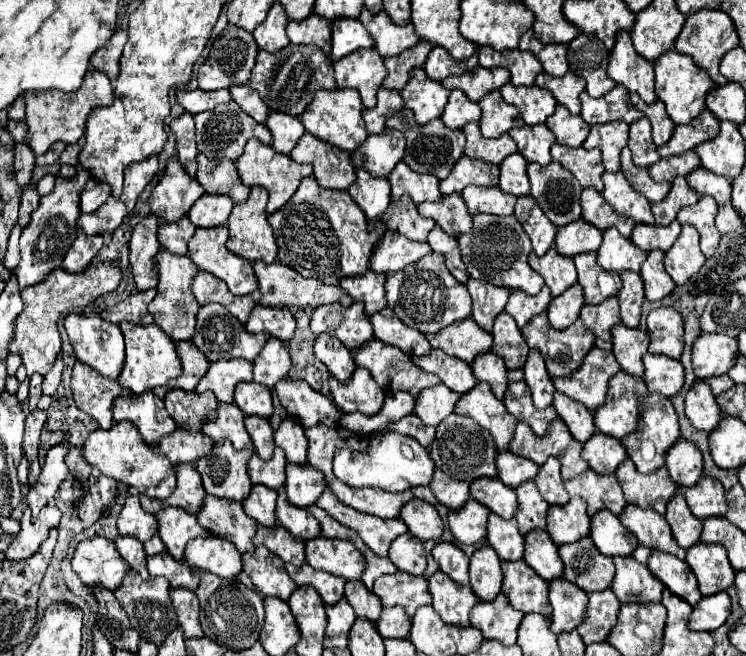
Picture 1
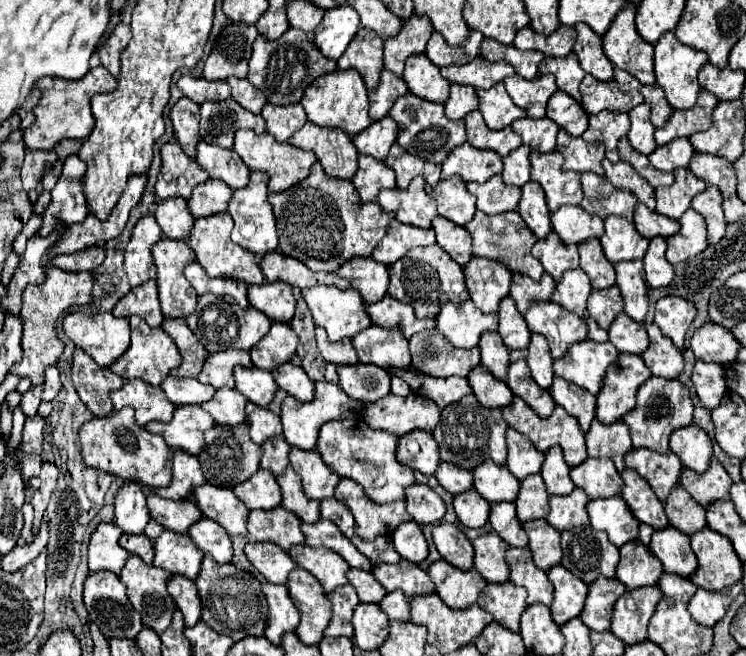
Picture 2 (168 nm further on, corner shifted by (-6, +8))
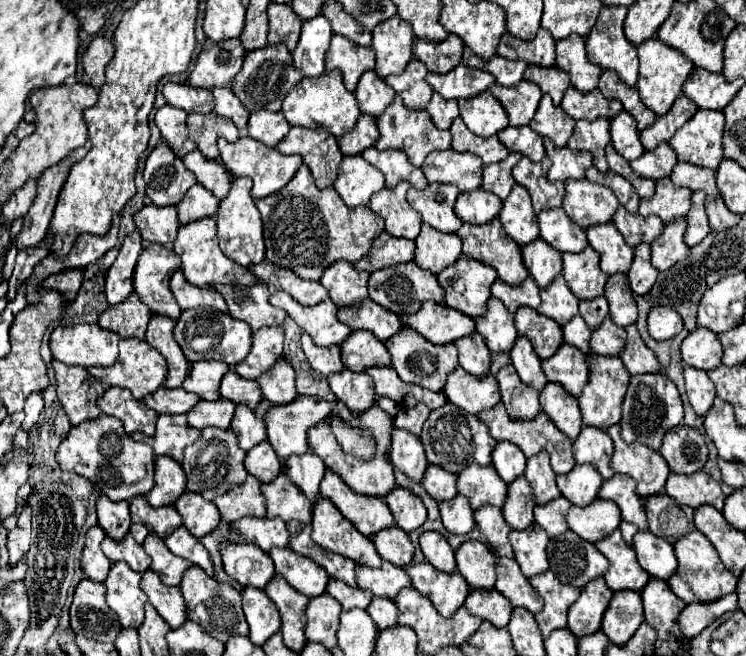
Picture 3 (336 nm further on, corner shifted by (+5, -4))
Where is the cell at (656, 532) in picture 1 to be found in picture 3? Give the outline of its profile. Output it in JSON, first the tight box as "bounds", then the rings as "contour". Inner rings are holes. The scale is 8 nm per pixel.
{"bounds":[598,474,648,530],"contour":[[[614,474],[610,480],[604,480],[598,498],[616,502],[622,512],[622,520],[636,524],[638,530],[648,530],[644,502],[642,496],[636,492],[636,484],[632,484],[630,476]]]}

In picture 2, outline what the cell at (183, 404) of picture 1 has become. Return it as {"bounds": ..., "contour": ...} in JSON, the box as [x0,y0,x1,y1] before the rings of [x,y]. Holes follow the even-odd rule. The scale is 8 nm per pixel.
{"bounds":[161,376,215,406],"contour":[[[167,376],[161,384],[161,390],[175,406],[203,404],[211,400],[215,394],[215,388],[211,388],[209,384],[201,384],[197,378],[177,378],[177,376]]]}

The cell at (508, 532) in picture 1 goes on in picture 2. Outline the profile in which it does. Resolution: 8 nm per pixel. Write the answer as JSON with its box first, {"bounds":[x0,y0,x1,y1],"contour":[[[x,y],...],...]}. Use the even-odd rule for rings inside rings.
{"bounds":[489,502,529,548],"contour":[[[503,502],[503,504],[491,504],[491,518],[489,518],[493,530],[509,544],[517,548],[525,548],[529,538],[521,528],[521,522],[517,520],[515,514],[515,504],[513,502]]]}

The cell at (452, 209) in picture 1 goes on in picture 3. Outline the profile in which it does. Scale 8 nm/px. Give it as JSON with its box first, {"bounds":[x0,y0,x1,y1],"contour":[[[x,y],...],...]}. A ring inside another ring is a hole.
{"bounds":[408,184,462,232],"contour":[[[428,184],[426,190],[408,190],[408,202],[414,210],[422,214],[422,222],[434,226],[440,232],[458,232],[462,220],[454,212],[454,202],[458,196],[454,184]]]}

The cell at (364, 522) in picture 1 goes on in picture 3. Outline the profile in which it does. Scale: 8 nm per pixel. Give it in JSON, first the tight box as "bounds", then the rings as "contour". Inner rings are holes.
{"bounds":[320,470,396,538],"contour":[[[326,470],[320,484],[320,494],[330,500],[362,536],[372,538],[376,532],[396,526],[394,516],[382,498],[360,496],[352,492],[344,484],[344,480],[340,480],[340,476],[336,476],[332,470]]]}

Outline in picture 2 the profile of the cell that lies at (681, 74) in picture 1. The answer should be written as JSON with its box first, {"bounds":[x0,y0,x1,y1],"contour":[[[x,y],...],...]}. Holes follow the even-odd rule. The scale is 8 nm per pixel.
{"bounds":[653,32,707,110],"contour":[[[665,32],[657,44],[655,44],[655,58],[653,58],[653,66],[655,66],[655,80],[657,84],[663,88],[667,102],[677,108],[677,110],[687,110],[691,108],[691,104],[697,102],[697,94],[701,90],[699,82],[697,82],[697,74],[699,70],[707,64],[707,54],[689,46],[683,46],[673,32]]]}

